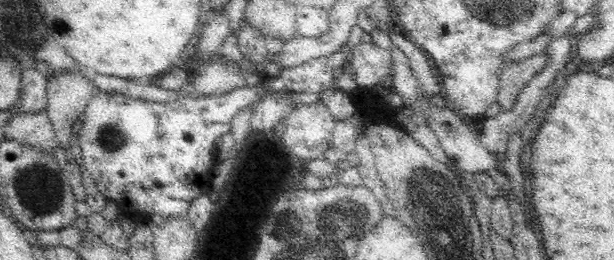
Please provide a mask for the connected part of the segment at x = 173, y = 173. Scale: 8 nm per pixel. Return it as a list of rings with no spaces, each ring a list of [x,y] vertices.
[[[347,42],[329,57],[314,58],[310,62],[301,64],[291,69],[281,69],[279,76],[274,78],[264,77],[255,87],[244,87],[233,90],[230,94],[217,97],[197,97],[188,95],[180,97],[169,103],[146,102],[132,98],[125,94],[104,94],[98,92],[91,98],[83,117],[82,127],[76,137],[84,158],[86,168],[99,187],[99,191],[116,204],[121,204],[121,210],[139,212],[146,216],[160,214],[163,217],[183,216],[188,214],[191,202],[211,188],[213,178],[213,148],[223,134],[231,130],[231,122],[238,111],[245,107],[252,107],[264,93],[270,94],[279,91],[292,93],[318,93],[323,90],[333,89],[333,69],[342,67],[349,58],[351,49]]]

